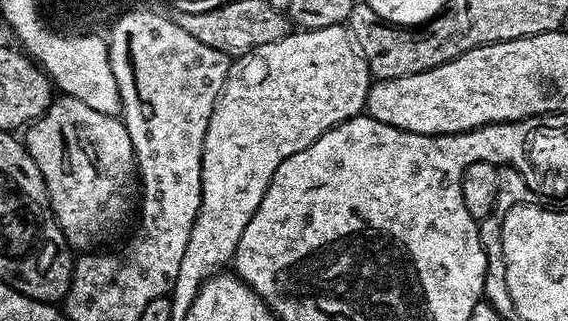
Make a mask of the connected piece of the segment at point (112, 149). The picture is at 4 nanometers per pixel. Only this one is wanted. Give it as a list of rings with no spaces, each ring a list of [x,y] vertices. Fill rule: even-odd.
[[[59,97],[47,106],[43,115],[31,120],[25,134],[25,146],[45,181],[55,220],[61,233],[65,233],[67,244],[79,253],[98,248],[95,246],[114,229],[115,223],[121,222],[130,211],[132,214],[141,191],[133,141],[129,141],[122,118],[97,113],[85,101]]]

